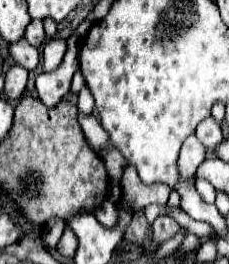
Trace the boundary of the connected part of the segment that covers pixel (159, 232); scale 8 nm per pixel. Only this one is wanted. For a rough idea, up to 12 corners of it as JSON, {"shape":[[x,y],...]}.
{"shape":[[172,217],[154,221],[154,243],[172,239],[178,225]]}

